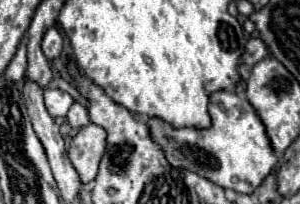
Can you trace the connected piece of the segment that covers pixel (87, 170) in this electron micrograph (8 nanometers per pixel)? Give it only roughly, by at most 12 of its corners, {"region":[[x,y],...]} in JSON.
{"region":[[89,123],[73,137],[69,159],[83,185],[93,181],[107,133]]}

